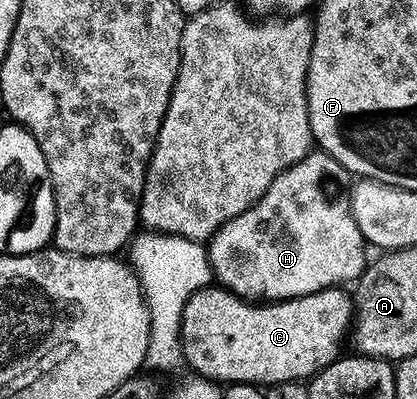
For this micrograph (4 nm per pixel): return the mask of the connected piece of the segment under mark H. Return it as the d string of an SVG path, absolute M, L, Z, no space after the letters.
M312 150L284 168L255 204L222 224L206 245L214 283L248 302L278 302L308 296L322 288L343 286L346 280L358 281L369 263L368 245L351 216L348 201L330 200L322 188L326 180L344 179L344 176L341 165L322 150Z

